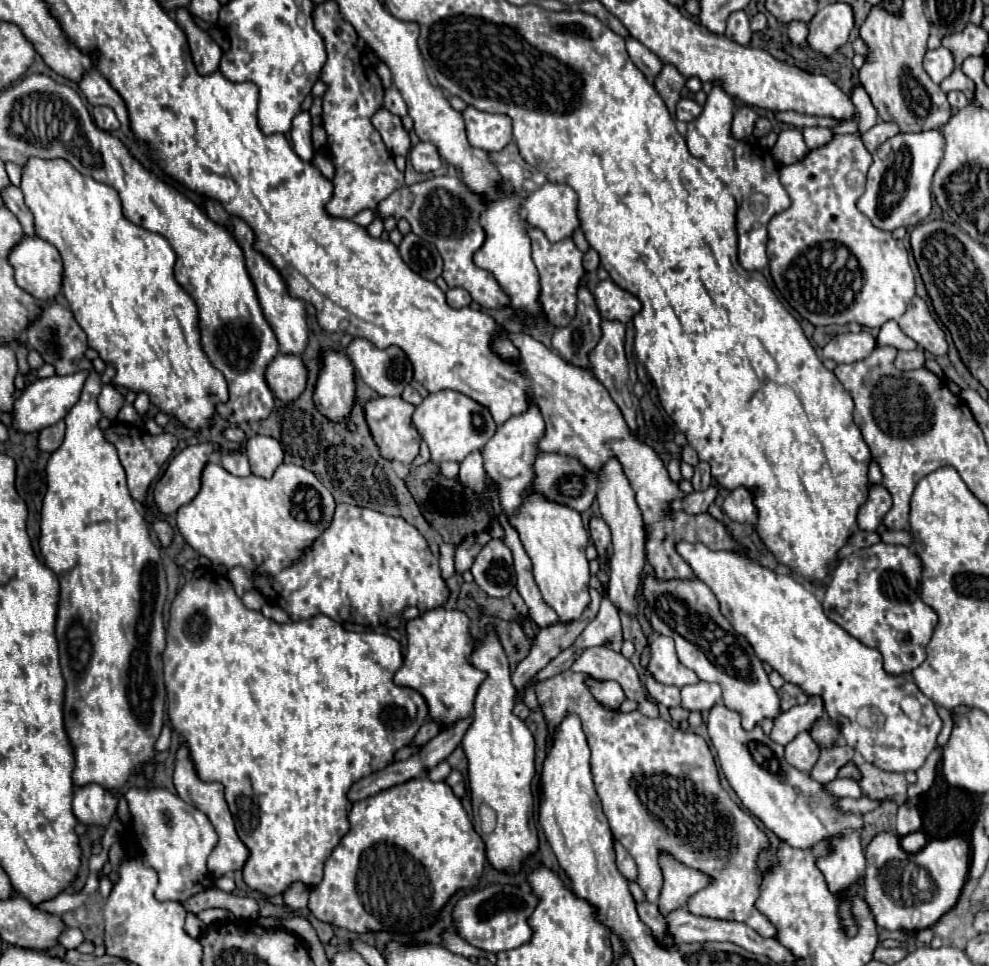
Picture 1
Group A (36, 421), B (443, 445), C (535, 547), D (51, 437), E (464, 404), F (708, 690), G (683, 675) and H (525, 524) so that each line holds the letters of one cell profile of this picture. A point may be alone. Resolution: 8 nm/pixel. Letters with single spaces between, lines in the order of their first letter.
A
B E
C H
D
F
G

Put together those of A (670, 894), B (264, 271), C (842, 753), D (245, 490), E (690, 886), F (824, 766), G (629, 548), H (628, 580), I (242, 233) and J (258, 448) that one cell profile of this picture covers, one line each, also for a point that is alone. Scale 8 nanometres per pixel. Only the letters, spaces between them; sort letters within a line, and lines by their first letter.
A E
B I
C F
D
G H
J

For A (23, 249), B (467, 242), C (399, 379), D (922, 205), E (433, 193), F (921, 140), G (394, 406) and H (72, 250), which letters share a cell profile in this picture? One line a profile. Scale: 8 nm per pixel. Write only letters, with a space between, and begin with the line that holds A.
A
B E
C
D F
G
H

